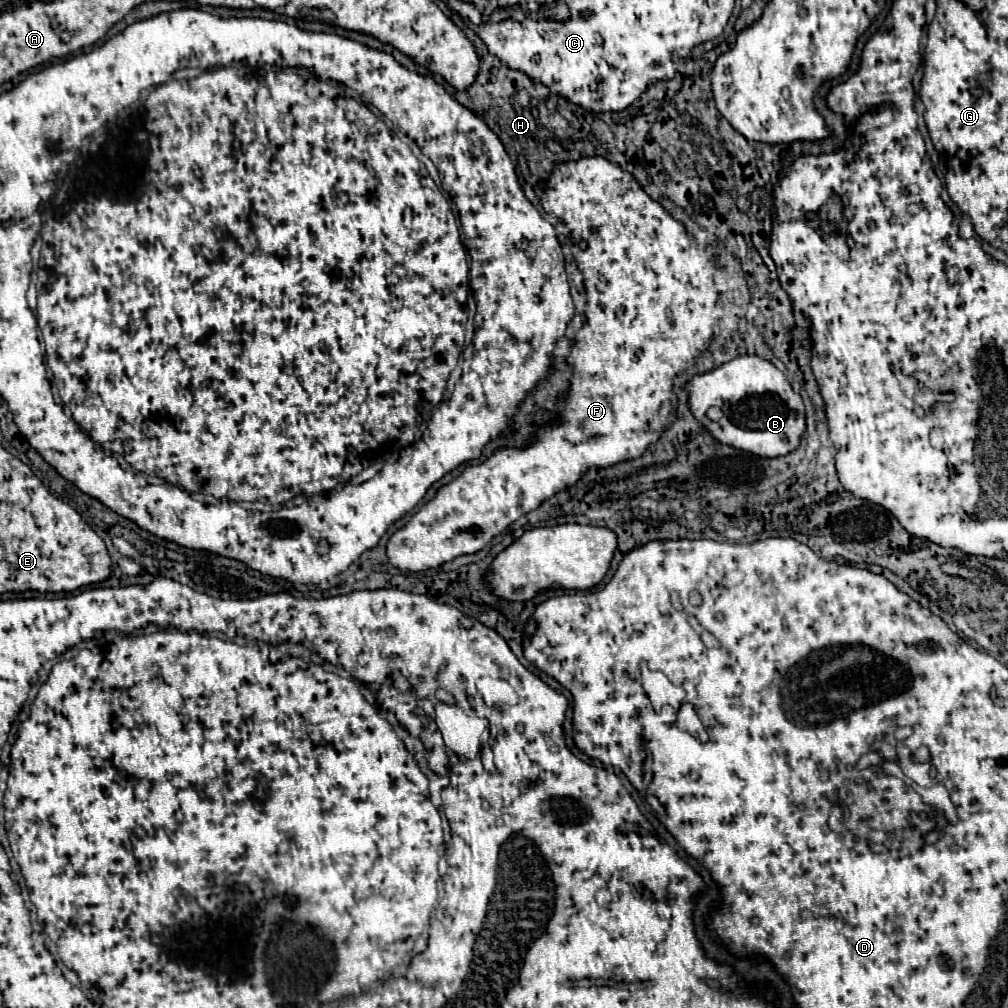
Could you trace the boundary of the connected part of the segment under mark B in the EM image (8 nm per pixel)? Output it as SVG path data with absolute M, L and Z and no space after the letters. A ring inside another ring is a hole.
M757 355L735 357L717 369L695 375L687 381L685 391L693 417L713 439L757 457L781 457L791 453L805 431L805 407L801 397L791 389L777 367ZM709 407L723 409L723 427L721 421L709 421L705 417Z

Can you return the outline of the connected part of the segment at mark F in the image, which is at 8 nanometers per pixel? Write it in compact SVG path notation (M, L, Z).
M583 157L579 161L571 161L571 163L561 163L561 165L555 165L553 169L553 177L547 181L545 185L545 195L541 199L545 211L549 217L553 219L561 219L567 227L569 227L569 239L573 243L573 251L575 251L575 259L577 259L577 265L583 273L583 281L585 281L585 291L587 291L587 307L589 307L589 313L587 313L587 323L583 325L583 329L577 331L575 335L575 345L569 353L569 363L573 365L573 379L571 379L571 389L569 389L569 395L567 395L567 401L559 407L561 409L561 415L563 415L563 423L559 425L547 425L543 429L537 431L537 437L533 441L533 445L529 445L529 449L503 449L503 451L497 451L493 457L489 457L485 463L481 465L471 465L467 467L455 481L451 481L449 485L443 485L435 499L431 499L429 503L425 503L411 519L409 523L395 531L393 537L389 539L387 543L387 557L391 561L391 565L399 567L399 569L405 569L405 571L425 571L425 569L431 569L431 567L439 567L447 561L453 561L455 557L459 555L469 555L469 553L477 553L481 551L495 535L499 535L501 531L505 531L513 521L517 521L521 515L537 509L541 505L541 501L545 501L547 497L555 495L557 491L561 491L563 487L569 487L573 485L577 479L581 479L583 471L589 469L589 467L609 467L609 465L615 465L619 461L625 461L625 459L635 459L639 455L643 455L643 451L647 449L649 443L655 443L661 433L673 423L675 415L673 413L661 413L661 409L667 405L667 403L675 403L675 395L671 391L671 383L673 383L673 377L683 371L689 363L693 363L693 359L709 345L709 339L713 335L713 327L717 325L717 317L715 317L715 303L717 303L717 281L713 277L713 269L715 269L715 261L707 257L707 251L705 251L705 245L703 243L695 243L691 235L685 233L683 225L679 221L675 221L657 201L653 201L639 185L637 181L627 173L623 171L621 167L609 163L607 159L603 157Z

